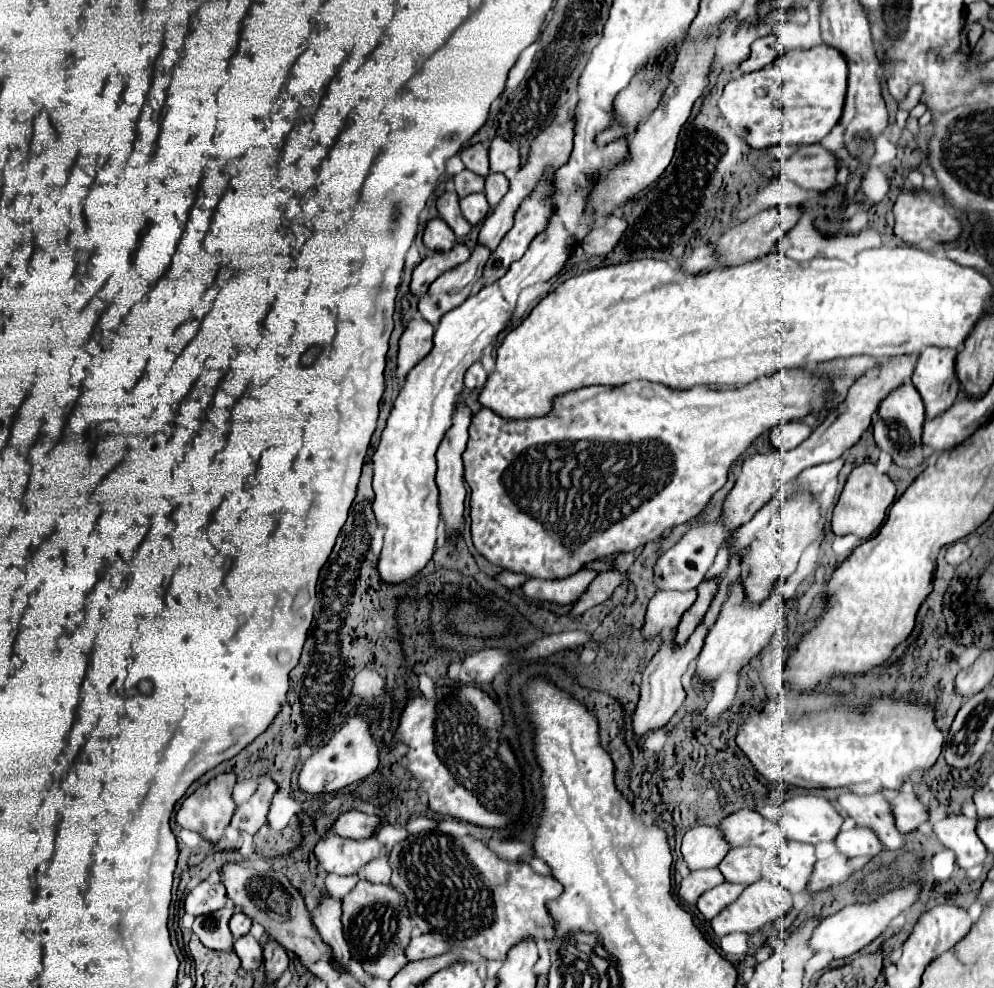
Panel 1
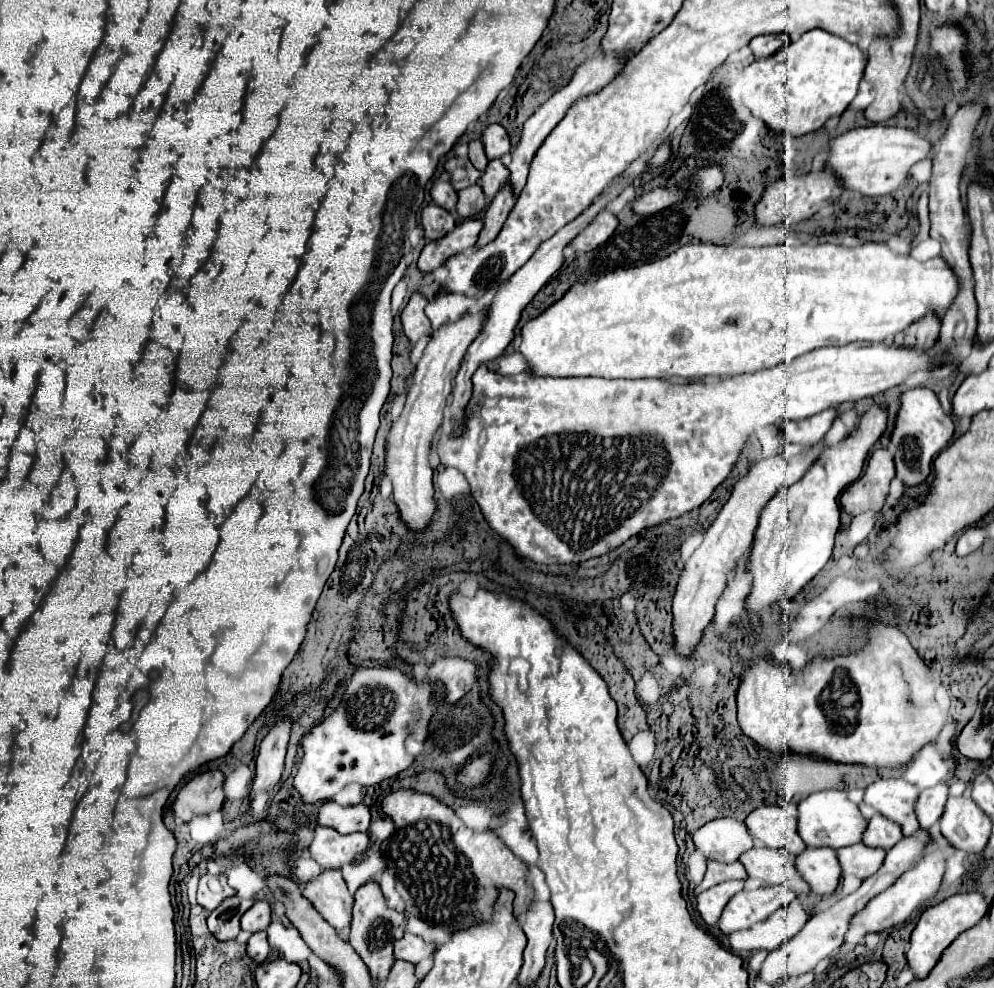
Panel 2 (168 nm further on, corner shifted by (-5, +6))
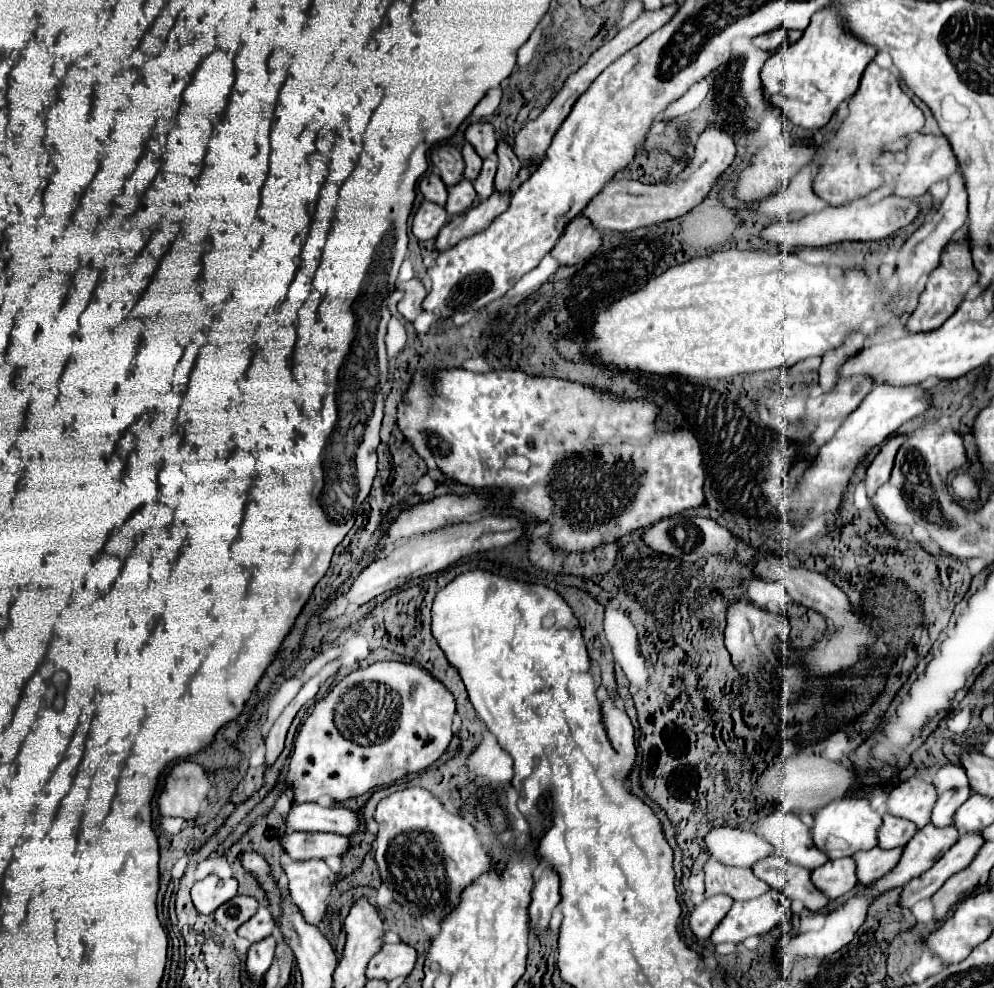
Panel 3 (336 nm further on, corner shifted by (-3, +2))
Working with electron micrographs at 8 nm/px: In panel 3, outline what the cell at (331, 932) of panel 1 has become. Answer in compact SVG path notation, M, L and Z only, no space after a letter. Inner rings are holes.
M283 860L283 870L289 878L293 904L309 924L319 926L319 922L327 918L327 898L337 882L337 874L325 864L325 860Z

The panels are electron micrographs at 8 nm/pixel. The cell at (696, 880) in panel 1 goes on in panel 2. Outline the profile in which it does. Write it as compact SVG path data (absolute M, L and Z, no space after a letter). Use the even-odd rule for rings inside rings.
M709 860L707 862L707 874L703 878L703 882L695 888L695 894L709 890L715 884L727 882L727 880L747 880L747 872L743 868L741 862L733 862L733 864L723 864L723 862L715 862Z

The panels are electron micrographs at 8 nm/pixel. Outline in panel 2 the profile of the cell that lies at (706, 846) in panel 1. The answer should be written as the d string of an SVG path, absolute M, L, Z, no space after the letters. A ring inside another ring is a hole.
M717 818L701 826L693 834L693 842L707 860L733 862L743 852L753 848L753 838L747 826L735 818Z

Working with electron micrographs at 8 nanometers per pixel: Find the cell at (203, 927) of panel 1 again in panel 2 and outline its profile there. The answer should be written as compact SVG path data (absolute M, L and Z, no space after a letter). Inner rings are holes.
M231 896L223 900L207 918L209 930L217 940L233 940L239 934L239 920L241 916L253 906L253 900L245 900L239 896Z

